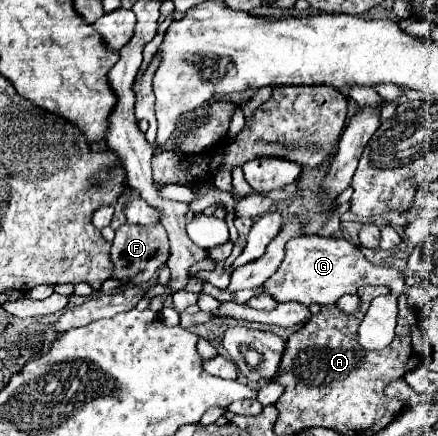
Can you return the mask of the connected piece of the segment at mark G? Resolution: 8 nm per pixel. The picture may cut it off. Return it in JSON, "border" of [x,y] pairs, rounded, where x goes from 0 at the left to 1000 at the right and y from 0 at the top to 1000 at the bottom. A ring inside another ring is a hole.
{"border":[[[692,537],[655,555],[651,596],[637,619],[600,651],[605,670],[619,674],[632,693],[687,693],[696,702],[724,697],[765,697],[783,674],[811,674],[829,651],[870,651],[893,665],[897,679],[925,670],[925,633],[893,615],[893,610],[856,610],[829,592],[820,573],[788,546],[756,546],[756,541],[724,541],[724,537]]]}

